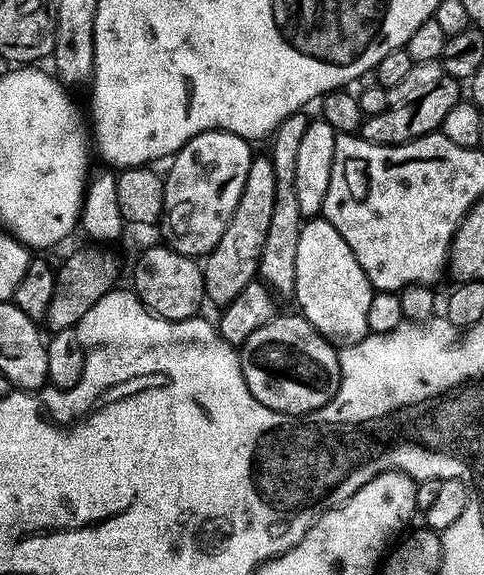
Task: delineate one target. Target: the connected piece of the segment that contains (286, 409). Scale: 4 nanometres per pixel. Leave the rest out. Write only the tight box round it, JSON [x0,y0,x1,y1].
[238,313,342,414]

